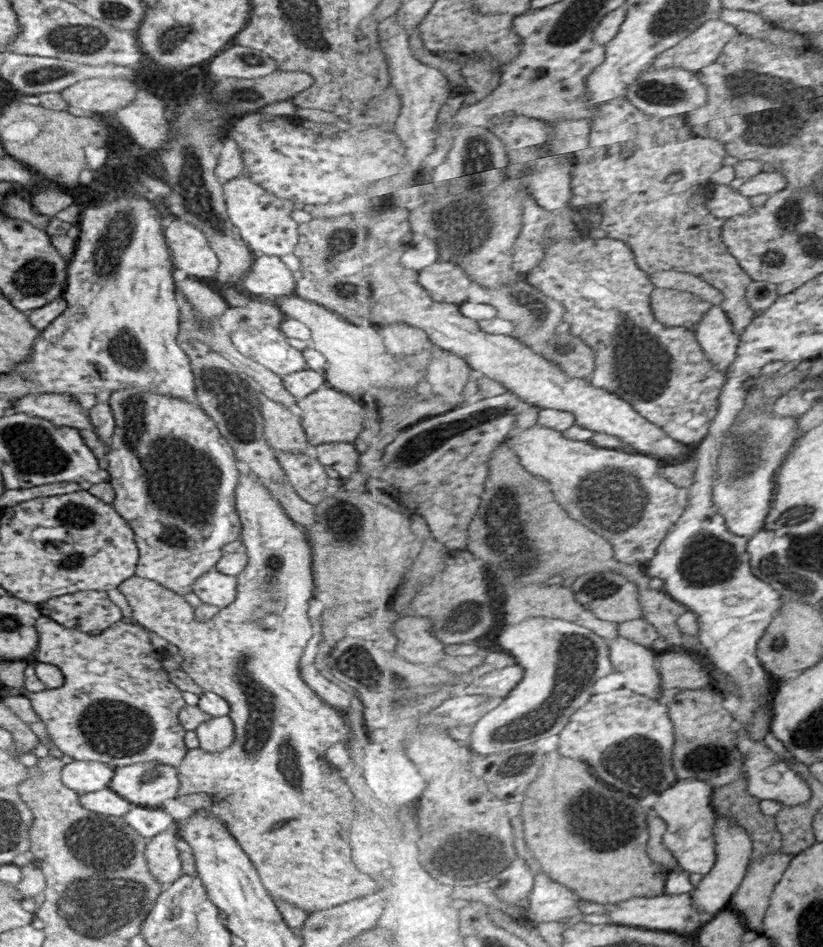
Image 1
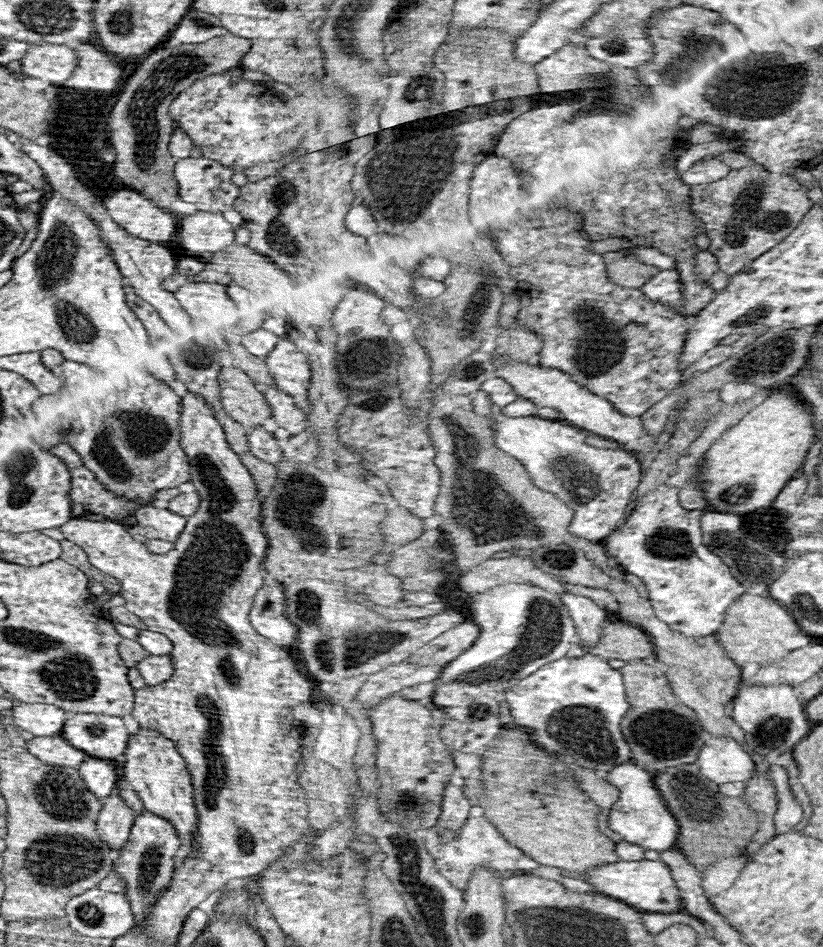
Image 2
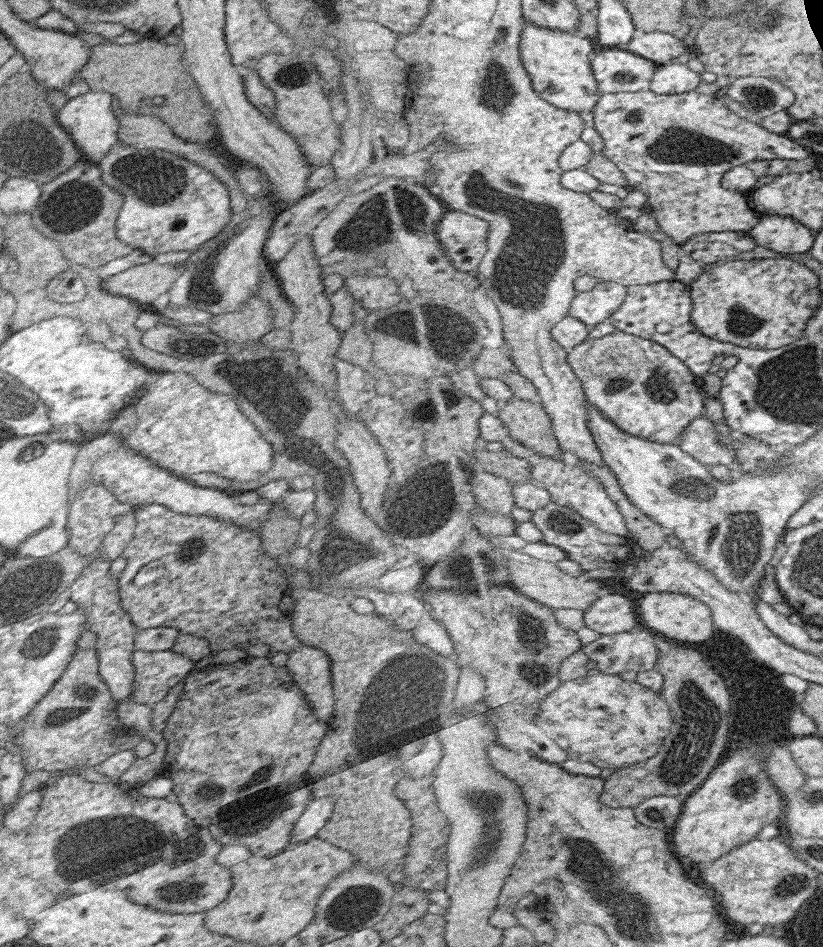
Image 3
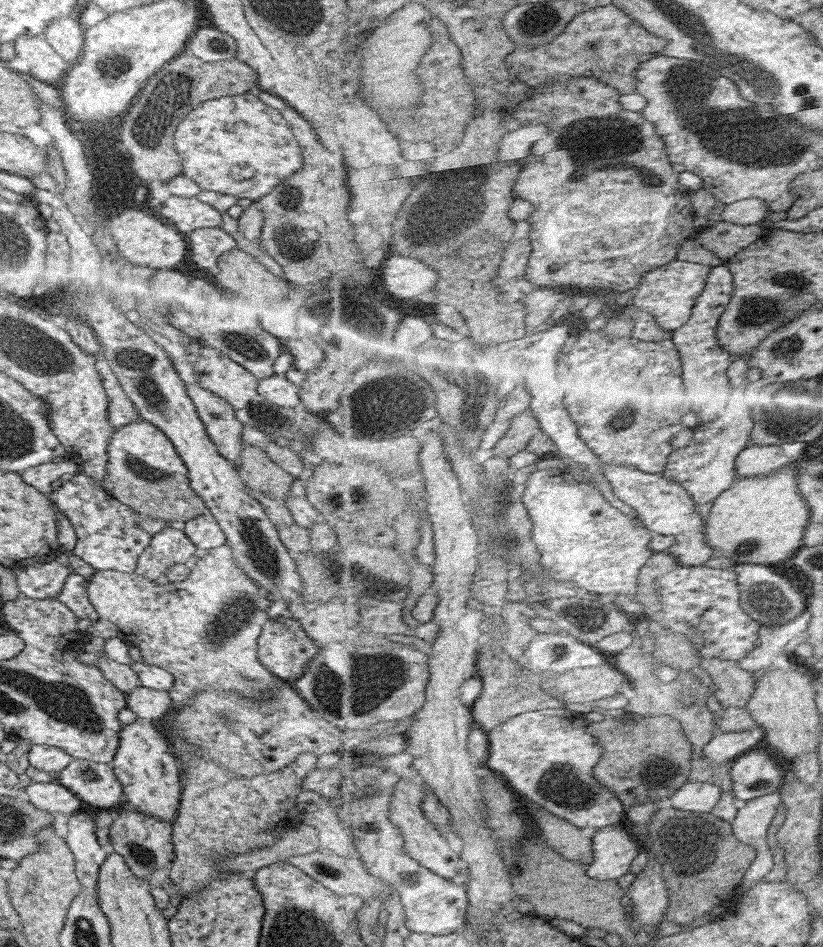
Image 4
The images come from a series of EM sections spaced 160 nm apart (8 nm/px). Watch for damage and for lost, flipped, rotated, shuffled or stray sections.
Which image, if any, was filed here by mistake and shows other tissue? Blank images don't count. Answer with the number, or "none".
none

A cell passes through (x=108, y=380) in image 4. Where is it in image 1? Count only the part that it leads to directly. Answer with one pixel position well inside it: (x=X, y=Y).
(x=63, y=409)

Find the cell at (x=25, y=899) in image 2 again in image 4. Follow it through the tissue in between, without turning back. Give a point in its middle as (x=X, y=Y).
(x=41, y=888)

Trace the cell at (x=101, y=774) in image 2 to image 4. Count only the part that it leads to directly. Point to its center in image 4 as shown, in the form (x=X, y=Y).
(x=80, y=831)

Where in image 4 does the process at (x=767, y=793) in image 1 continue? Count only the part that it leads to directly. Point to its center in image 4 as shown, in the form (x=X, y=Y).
(x=701, y=797)

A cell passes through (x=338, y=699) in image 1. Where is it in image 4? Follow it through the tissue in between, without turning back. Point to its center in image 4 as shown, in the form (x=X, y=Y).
(x=283, y=649)

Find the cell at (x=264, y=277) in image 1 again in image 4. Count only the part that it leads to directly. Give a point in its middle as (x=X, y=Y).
(x=206, y=245)

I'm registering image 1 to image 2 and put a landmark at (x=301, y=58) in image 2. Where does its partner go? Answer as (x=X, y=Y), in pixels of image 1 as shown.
(x=350, y=104)

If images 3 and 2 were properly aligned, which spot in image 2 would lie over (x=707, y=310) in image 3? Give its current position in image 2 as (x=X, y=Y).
(x=42, y=489)

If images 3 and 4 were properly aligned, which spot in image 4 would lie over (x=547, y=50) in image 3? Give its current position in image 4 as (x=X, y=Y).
(x=160, y=815)

